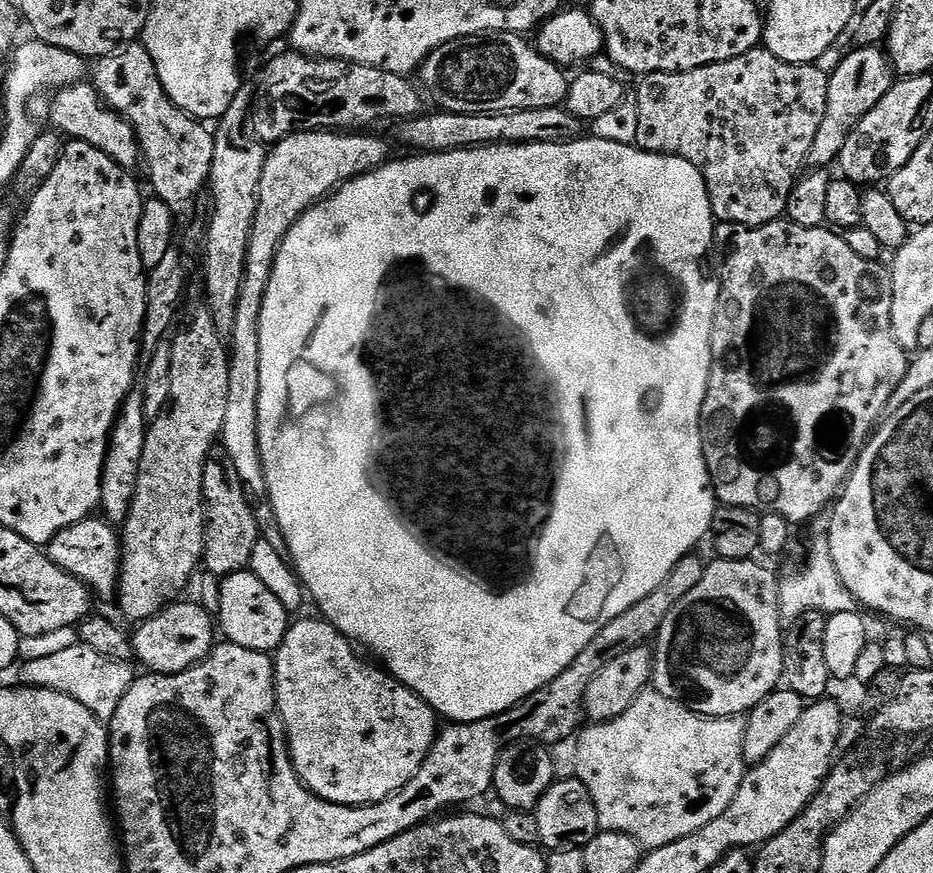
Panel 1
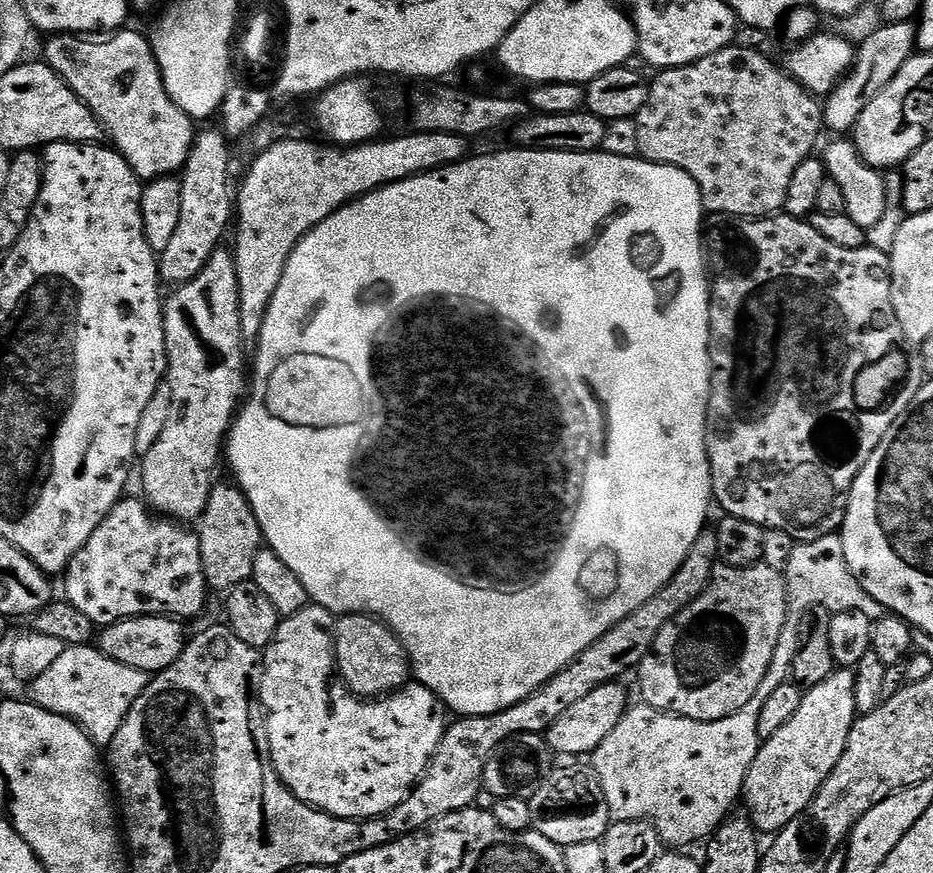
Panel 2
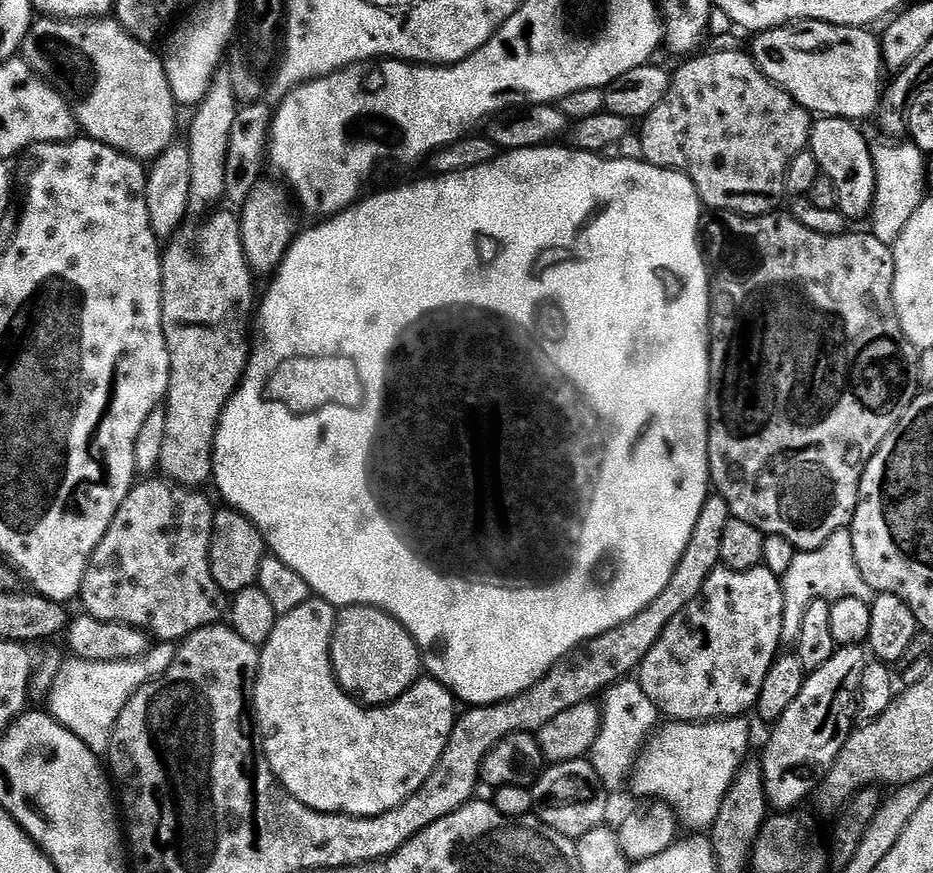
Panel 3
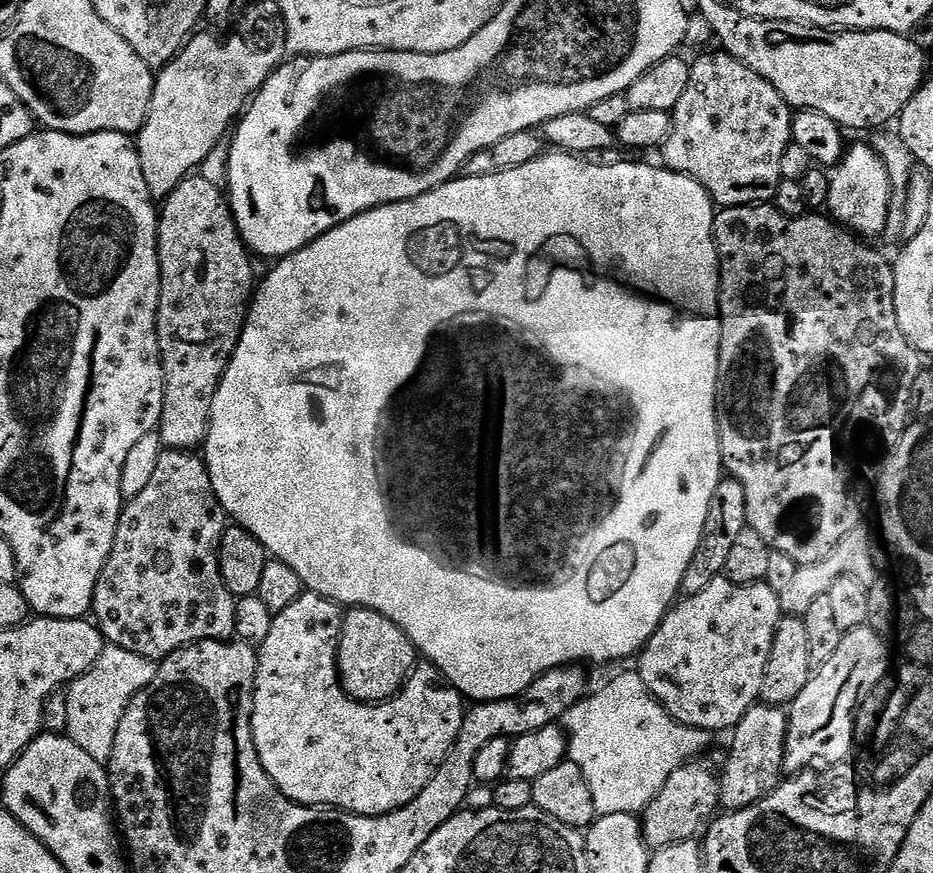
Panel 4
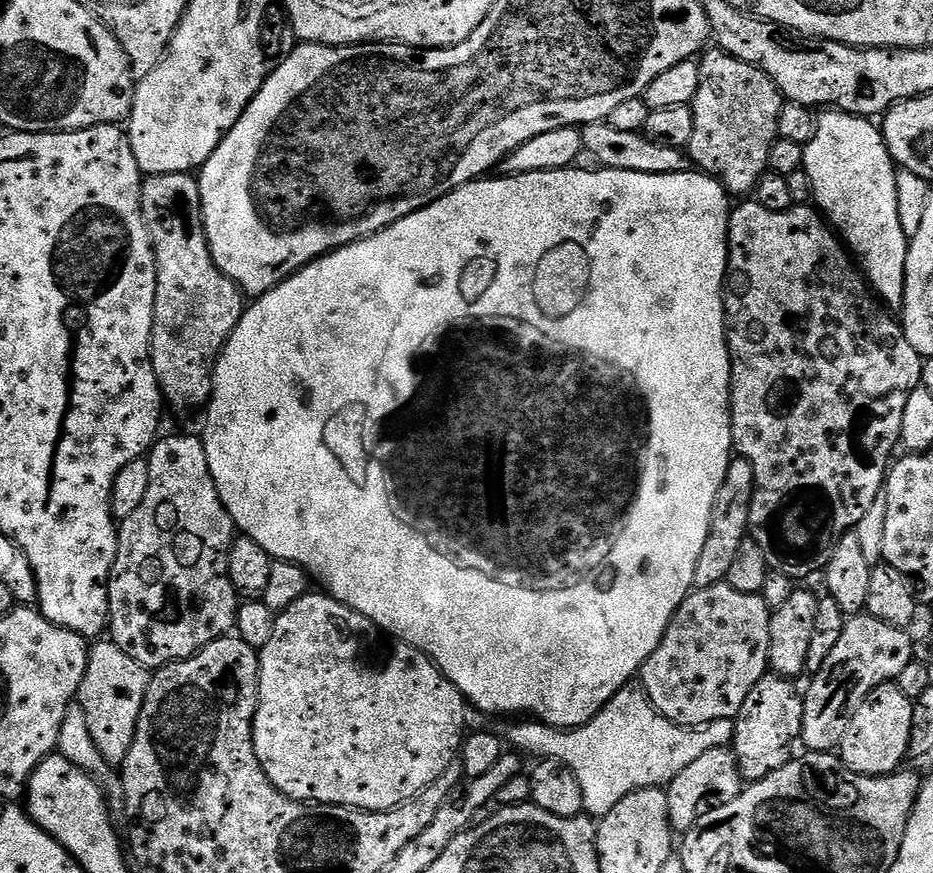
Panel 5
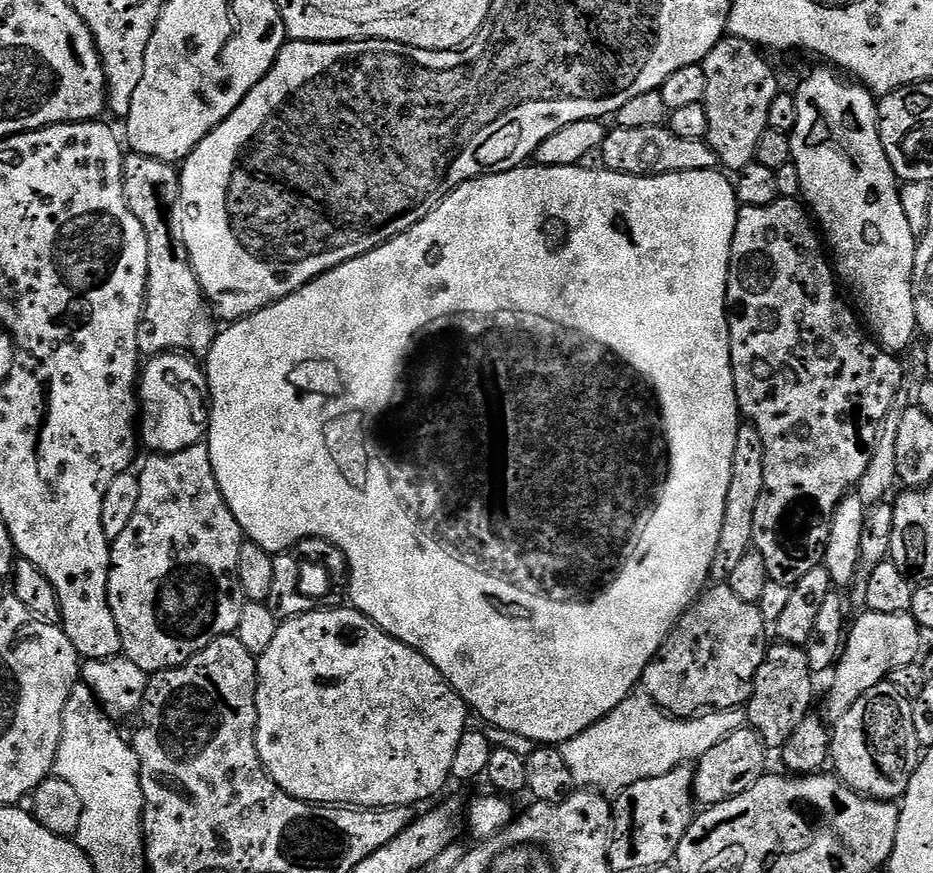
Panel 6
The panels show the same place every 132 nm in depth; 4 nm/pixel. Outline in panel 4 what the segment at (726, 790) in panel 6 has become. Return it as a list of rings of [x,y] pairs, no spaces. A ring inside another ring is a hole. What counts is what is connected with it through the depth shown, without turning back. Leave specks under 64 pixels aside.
[[[700,762],[683,764],[678,770],[674,770],[674,774],[670,774],[670,778],[666,778],[666,786],[662,786],[662,790],[658,790],[656,797],[644,807],[644,840],[652,850],[691,841],[696,836],[695,832],[699,833],[706,822],[717,815],[719,808],[720,782],[717,773],[703,768]]]

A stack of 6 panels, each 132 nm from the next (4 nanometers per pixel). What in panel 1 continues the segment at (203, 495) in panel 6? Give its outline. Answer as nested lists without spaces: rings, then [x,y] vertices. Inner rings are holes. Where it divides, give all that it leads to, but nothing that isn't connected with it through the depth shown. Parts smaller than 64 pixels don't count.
[[[89,518],[74,526],[66,526],[66,530],[54,534],[52,541],[46,545],[46,555],[50,562],[54,562],[54,566],[81,580],[99,599],[101,596],[104,600],[117,595],[121,551],[121,533],[103,518]]]

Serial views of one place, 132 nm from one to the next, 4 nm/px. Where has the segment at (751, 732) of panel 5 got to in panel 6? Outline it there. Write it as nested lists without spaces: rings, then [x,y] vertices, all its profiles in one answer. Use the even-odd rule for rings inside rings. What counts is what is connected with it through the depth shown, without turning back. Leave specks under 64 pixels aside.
[[[776,642],[769,647],[762,666],[758,666],[758,674],[752,683],[752,697],[746,705],[748,724],[764,739],[769,749],[783,749],[790,734],[794,734],[813,711],[812,680],[814,674],[801,645]]]

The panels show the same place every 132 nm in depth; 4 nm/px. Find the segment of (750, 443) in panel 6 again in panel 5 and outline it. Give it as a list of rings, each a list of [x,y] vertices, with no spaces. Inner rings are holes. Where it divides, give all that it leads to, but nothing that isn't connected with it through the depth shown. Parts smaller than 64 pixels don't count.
[[[733,459],[726,470],[726,478],[722,478],[722,486],[718,486],[718,494],[714,498],[714,506],[710,514],[710,530],[706,538],[706,546],[702,546],[702,554],[698,554],[698,566],[694,566],[694,585],[705,588],[715,584],[723,584],[730,574],[730,565],[738,554],[738,546],[748,536],[748,519],[754,494],[754,472],[748,460]]]

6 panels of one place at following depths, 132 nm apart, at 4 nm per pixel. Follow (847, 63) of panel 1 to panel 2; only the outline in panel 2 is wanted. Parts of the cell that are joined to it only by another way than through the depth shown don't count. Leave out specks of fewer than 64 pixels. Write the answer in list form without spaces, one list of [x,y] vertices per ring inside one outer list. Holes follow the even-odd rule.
[[[881,23],[856,48],[852,69],[844,75],[837,88],[823,101],[824,128],[832,134],[848,134],[855,128],[862,110],[874,102],[876,95],[902,70],[902,66],[917,51],[916,24]]]

